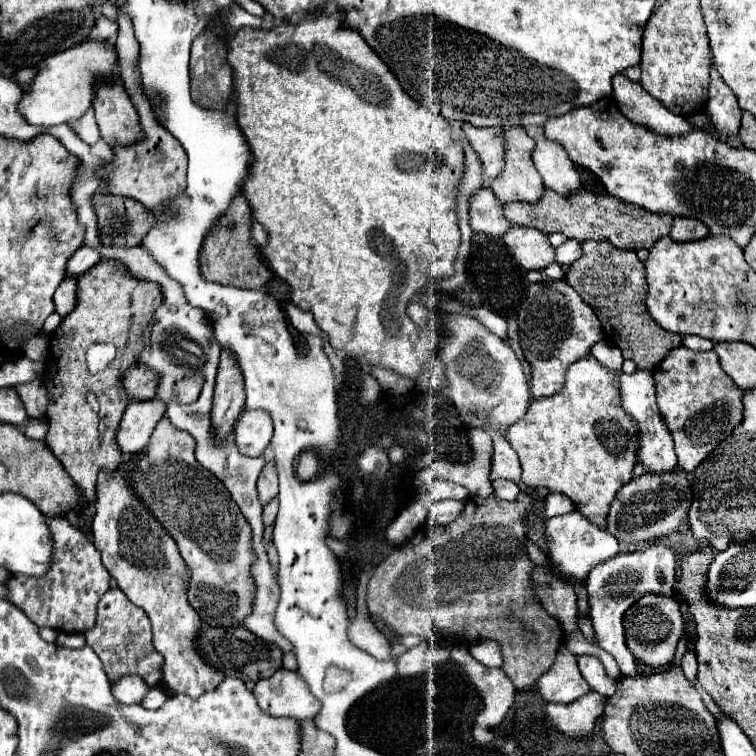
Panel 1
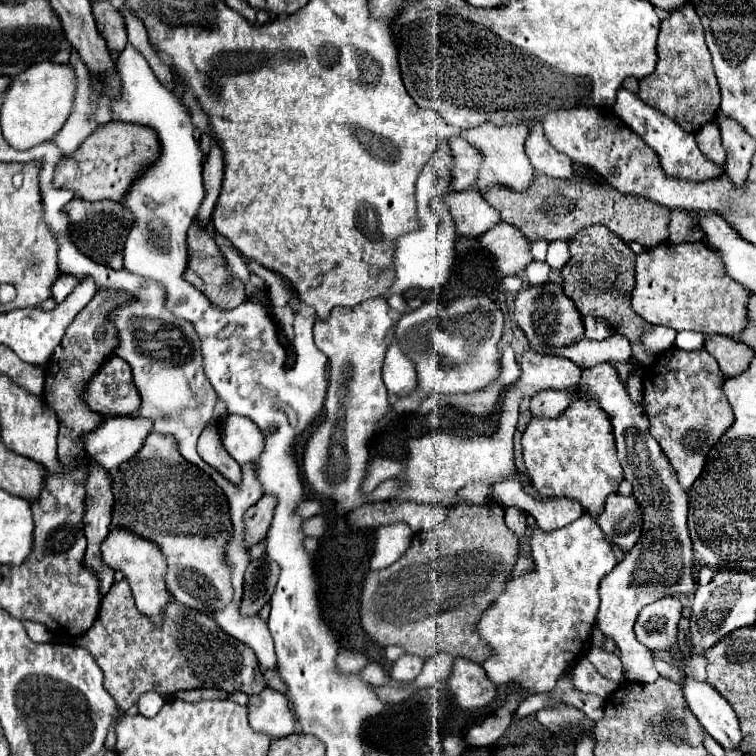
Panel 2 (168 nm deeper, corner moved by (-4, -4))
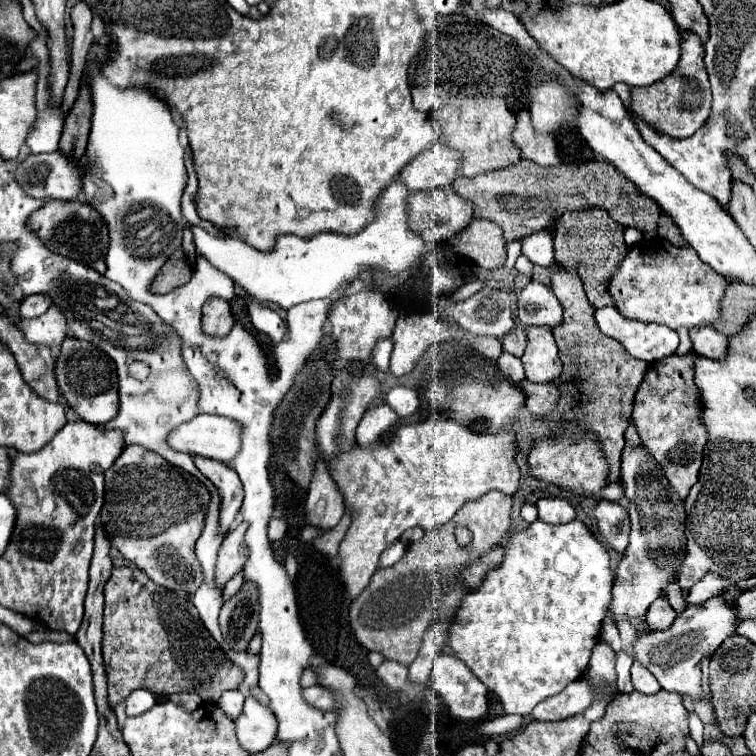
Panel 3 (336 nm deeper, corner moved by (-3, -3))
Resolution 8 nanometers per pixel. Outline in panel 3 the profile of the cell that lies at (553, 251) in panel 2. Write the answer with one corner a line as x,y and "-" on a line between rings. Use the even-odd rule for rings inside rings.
549,231
533,233
525,239
521,239
523,255
529,257
535,265
549,267
555,263
555,247
553,247
553,235

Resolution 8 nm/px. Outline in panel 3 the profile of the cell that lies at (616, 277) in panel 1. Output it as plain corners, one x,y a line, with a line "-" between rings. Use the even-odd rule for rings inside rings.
585,209
585,211
573,211
565,213
557,227
555,227
555,263
561,269
567,269
569,273
577,273
583,281
587,299
593,307
607,307
615,305
613,297
609,295
609,283
613,277
613,271
621,265
621,259
625,259
629,247
623,241
623,227
613,221
603,209

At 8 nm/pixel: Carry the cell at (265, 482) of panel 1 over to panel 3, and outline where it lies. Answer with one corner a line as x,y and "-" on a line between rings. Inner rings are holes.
239,525
225,537
221,545
221,553
217,559
219,585
225,585
237,571
241,571
241,565
245,565
245,561
249,559
249,549
245,547
245,531
247,525

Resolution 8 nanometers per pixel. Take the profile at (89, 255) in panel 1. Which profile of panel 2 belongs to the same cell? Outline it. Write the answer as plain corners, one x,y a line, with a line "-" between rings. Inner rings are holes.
58,276
56,280
54,280
54,284
52,284
52,294
50,294
50,298
54,300
54,302
62,302
70,292
72,292
72,288
76,286
78,282
74,280
74,278
70,278
70,276

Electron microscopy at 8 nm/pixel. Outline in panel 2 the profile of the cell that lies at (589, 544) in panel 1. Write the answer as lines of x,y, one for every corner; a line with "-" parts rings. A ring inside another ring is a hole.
582,514
578,520
568,524
566,528
558,528
552,532
542,532
533,517
527,518
527,524
532,527
530,538
530,560
534,562
534,568
518,578
508,580
506,590
490,604
488,610
480,616
476,622
476,632
480,638
488,644
490,656
482,662
482,668
486,676
499,686
508,686
508,698
504,706
500,706
492,716
488,716
480,728
474,728
466,734
466,742
470,746
490,746
494,744
510,726
512,714
516,708
534,694
550,692
558,678
562,678
570,668
586,654
586,646
590,648
590,632
596,624
598,616
598,584
600,580
616,566
616,558
612,552
612,546
604,538
600,526
596,520
588,514

